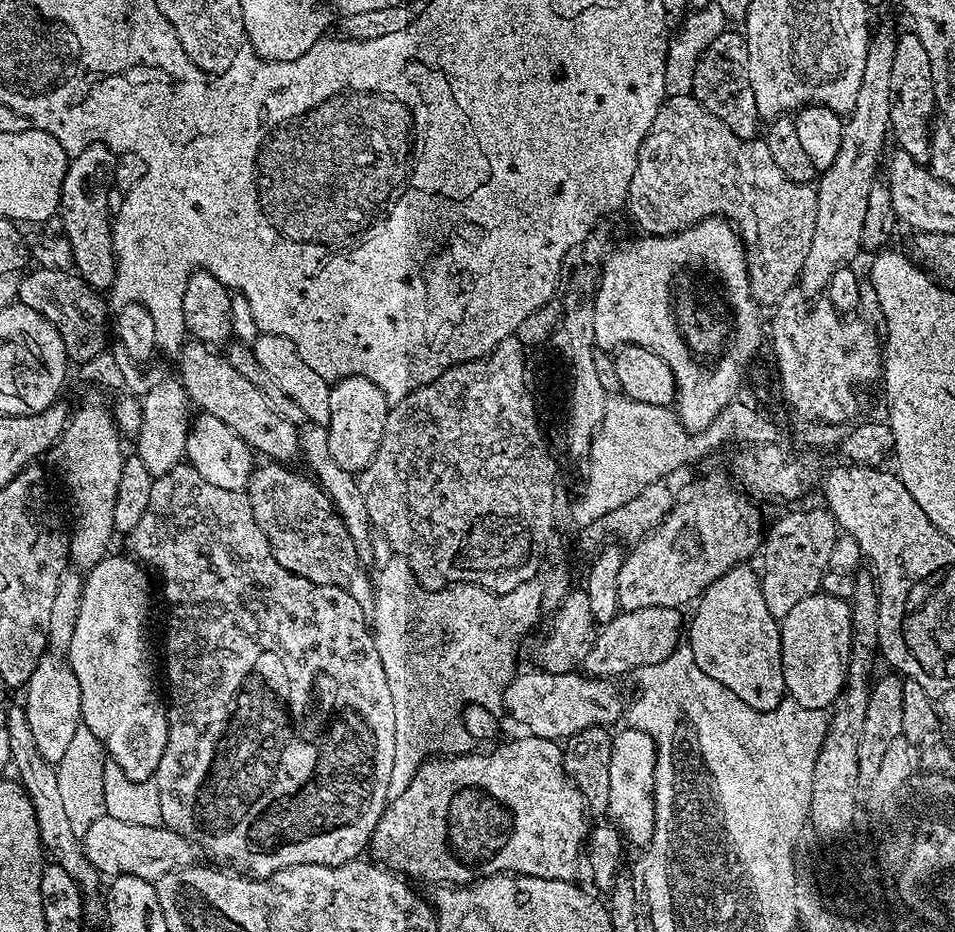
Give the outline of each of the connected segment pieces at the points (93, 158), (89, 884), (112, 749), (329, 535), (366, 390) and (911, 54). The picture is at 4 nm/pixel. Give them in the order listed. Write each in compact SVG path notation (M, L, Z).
M91 143L69 159L58 215L63 220L62 235L72 248L75 271L97 290L111 289L118 273L118 256L112 250L112 220L106 206L106 194L113 188L117 153L104 144Z
M23 707L8 708L8 733L10 734L10 762L13 770L15 768L17 772L15 775L18 782L23 785L31 798L31 804L35 806L39 836L45 851L53 863L62 866L63 870L76 880L85 895L91 896L97 892L98 884L102 882L102 878L93 864L85 857L80 836L72 830L65 805L63 805L61 791L59 791L57 767L42 758L42 754L39 754L34 741L34 733L30 730L30 722L26 722Z
M92 584L92 616L84 616L84 624L77 623L67 651L78 686L82 686L81 721L101 742L111 763L117 764L131 780L155 777L168 741L168 710L161 693L156 693L148 622L150 612L140 612L140 584Z
M264 462L261 468L260 465L253 467L246 489L250 510L254 510L254 522L258 522L262 534L266 534L266 542L273 558L278 562L278 566L315 584L339 588L351 585L351 580L356 576L356 568L361 567L361 562L354 541L336 512L335 505L315 479L307 480L306 477L299 476L288 468L291 467L280 462Z
M348 376L331 385L327 422L330 455L344 470L359 474L372 461L388 421L389 407L382 390L361 376Z
M915 30L899 33L896 36L894 50L894 70L890 70L890 90L892 105L890 106L890 129L895 143L910 154L917 164L927 165L930 146L932 145L932 130L938 109L934 82L930 70L930 54L926 54L926 46L922 46L922 38L918 38Z

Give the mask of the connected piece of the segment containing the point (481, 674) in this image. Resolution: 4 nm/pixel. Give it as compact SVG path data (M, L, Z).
M395 554L389 555L389 557L389 560L381 566L380 573L376 576L376 593L372 596L372 608L370 604L370 631L376 643L378 658L382 658L382 670L386 670L386 682L390 682L390 699L394 702L394 738L396 739L396 745L394 746L394 770L390 770L390 786L388 787L388 798L393 800L398 798L398 794L402 794L402 790L406 790L406 786L410 786L410 782L415 778L417 770L419 770L425 759L437 755L436 748L432 744L441 744L445 748L443 751L453 756L462 756L473 751L474 742L466 730L464 718L461 715L467 705L471 703L480 704L486 710L497 714L504 712L504 691L506 686L510 686L512 679L518 675L516 651L519 650L524 635L539 622L540 616L542 617L544 612L542 606L544 584L539 579L527 580L522 582L522 586L503 594L490 592L486 588L480 588L477 584L453 584L439 592L430 592L412 577L410 566L402 557Z

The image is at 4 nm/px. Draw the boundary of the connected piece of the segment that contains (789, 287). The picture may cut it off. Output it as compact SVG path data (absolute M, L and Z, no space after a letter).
M669 96L638 150L638 166L634 178L630 178L626 212L636 219L641 233L654 236L670 236L703 220L727 220L744 241L748 253L748 281L753 300L761 306L774 306L797 287L806 254L810 254L810 242L814 242L818 198L812 184L790 182L778 170L767 139L738 138L726 122L718 122L693 96Z

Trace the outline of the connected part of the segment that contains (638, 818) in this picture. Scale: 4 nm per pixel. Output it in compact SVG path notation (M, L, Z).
M631 726L612 737L610 754L610 806L607 815L611 823L629 845L647 846L654 834L654 770L656 769L656 744L642 730Z

